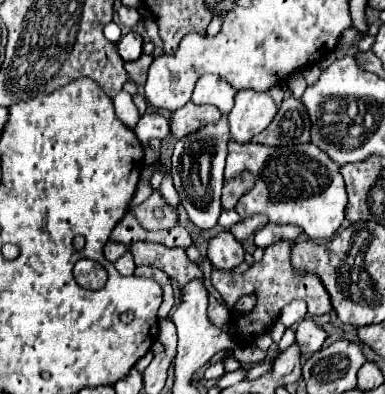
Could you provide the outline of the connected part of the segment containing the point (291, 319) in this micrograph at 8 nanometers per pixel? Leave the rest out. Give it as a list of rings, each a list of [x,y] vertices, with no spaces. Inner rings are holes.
[[[295,300],[295,302],[287,304],[287,306],[281,310],[279,320],[281,320],[287,328],[291,328],[291,326],[295,326],[297,322],[301,322],[301,320],[305,318],[305,314],[307,314],[307,304],[305,304],[303,300]]]

